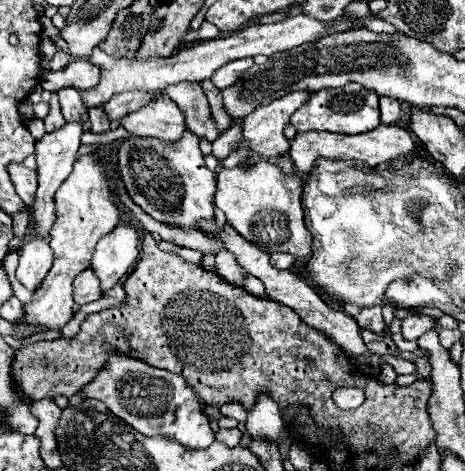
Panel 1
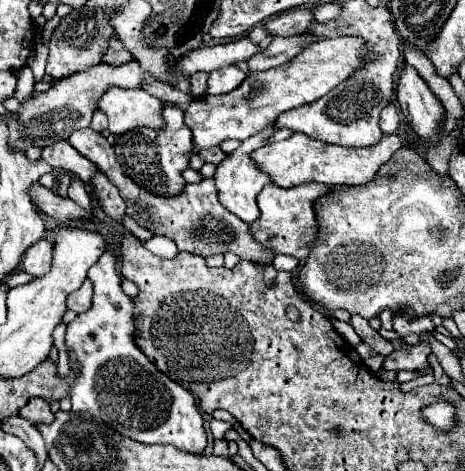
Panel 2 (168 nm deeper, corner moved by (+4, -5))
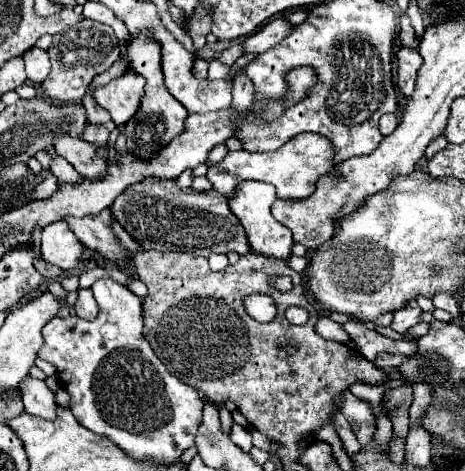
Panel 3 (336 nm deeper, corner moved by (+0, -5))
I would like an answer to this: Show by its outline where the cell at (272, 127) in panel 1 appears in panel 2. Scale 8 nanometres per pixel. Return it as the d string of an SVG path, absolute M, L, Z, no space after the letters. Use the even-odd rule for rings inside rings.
M270 123L270 125L266 125L262 131L258 131L256 135L252 135L252 137L240 141L238 149L234 149L232 153L226 155L226 159L218 165L216 175L214 175L216 185L218 185L220 203L222 203L228 211L232 211L234 215L238 215L242 221L246 221L246 223L258 219L260 213L258 213L258 205L256 205L256 195L264 189L264 185L270 183L268 175L264 175L264 171L254 163L254 159L250 157L250 153L256 151L256 149L260 149L260 147L270 139L270 135L272 135L274 131L276 131L276 123Z

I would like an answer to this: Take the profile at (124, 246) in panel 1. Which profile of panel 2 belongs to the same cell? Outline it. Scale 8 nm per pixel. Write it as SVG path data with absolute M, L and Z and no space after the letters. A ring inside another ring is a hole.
M104 251L88 271L94 285L92 307L80 313L66 329L70 363L78 369L76 385L70 391L74 411L90 411L118 433L140 443L168 443L188 453L202 453L206 431L192 393L158 371L134 343L132 299L120 289L116 257Z

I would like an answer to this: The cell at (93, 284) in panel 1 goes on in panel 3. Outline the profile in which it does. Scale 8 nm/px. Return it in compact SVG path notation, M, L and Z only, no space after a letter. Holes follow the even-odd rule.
M92 289L78 291L78 301L76 301L74 309L76 309L76 315L80 319L86 319L86 321L92 321L98 315L98 305L96 305L96 299L92 295Z

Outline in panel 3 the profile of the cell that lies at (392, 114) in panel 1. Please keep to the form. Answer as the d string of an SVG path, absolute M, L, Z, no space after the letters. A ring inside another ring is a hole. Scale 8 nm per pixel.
M392 113L384 115L384 117L380 117L380 133L382 135L390 135L398 127L398 124L399 119L397 115L392 115Z

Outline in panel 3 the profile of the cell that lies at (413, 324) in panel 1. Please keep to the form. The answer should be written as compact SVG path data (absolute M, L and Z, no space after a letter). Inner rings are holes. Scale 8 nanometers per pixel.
M408 301L408 305L404 309L394 311L394 319L392 319L390 327L396 333L404 333L410 327L414 327L416 323L420 323L420 313L422 313L422 309L418 307L418 303L416 301Z

